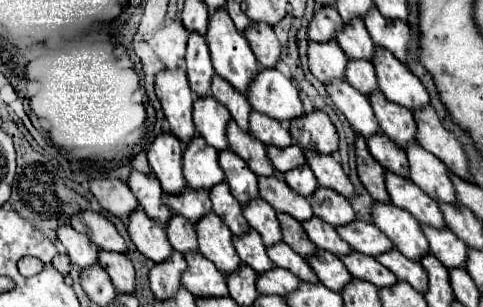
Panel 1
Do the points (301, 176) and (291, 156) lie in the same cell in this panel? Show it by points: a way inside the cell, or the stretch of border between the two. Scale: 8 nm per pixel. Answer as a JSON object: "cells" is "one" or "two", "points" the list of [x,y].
{"cells":"two","points":[[282,175],[284,173],[287,173],[288,171],[291,171],[292,169],[295,169],[296,167],[300,167],[300,165],[306,164]]}

